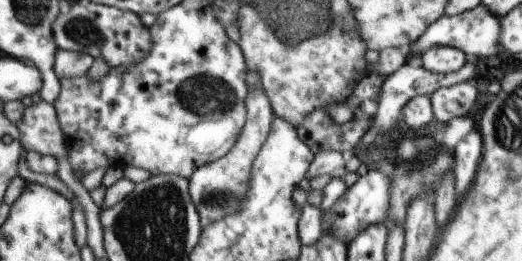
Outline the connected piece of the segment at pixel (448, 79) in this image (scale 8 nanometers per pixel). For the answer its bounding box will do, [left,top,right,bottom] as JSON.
[372,62,475,133]

